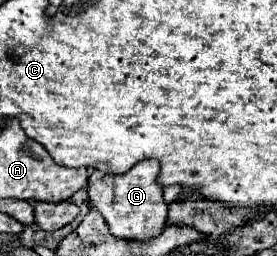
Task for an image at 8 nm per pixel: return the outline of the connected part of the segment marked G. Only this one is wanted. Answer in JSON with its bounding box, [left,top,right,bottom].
[88,160,168,240]

